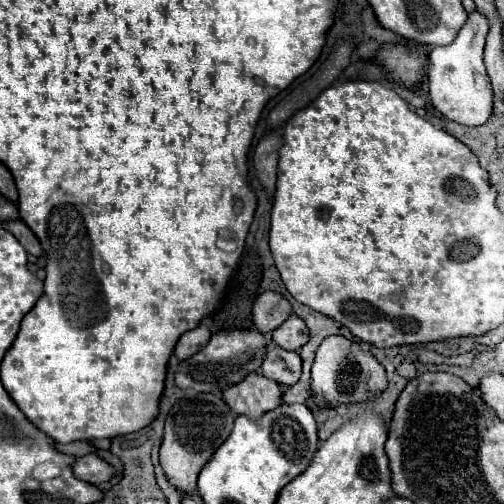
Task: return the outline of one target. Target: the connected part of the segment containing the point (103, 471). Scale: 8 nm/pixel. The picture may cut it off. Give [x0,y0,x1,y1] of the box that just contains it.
[71,454,115,484]

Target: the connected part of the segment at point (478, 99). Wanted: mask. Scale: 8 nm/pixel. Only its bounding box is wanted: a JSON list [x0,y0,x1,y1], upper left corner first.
[427,12,493,126]

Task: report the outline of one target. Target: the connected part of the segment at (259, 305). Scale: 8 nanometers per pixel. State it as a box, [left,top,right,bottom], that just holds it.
[251,292,291,334]

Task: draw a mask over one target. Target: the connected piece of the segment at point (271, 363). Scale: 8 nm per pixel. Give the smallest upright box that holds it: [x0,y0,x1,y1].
[261,346,301,386]

